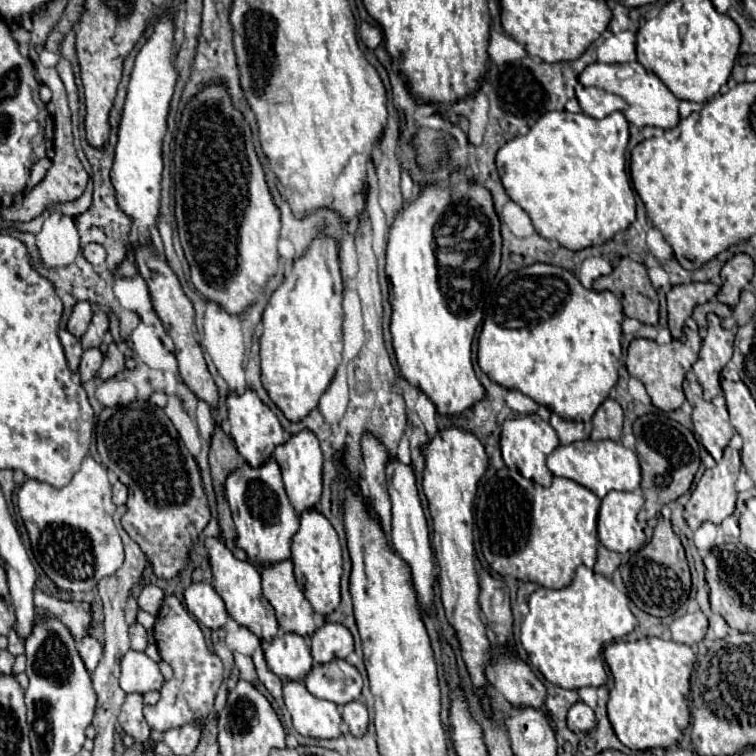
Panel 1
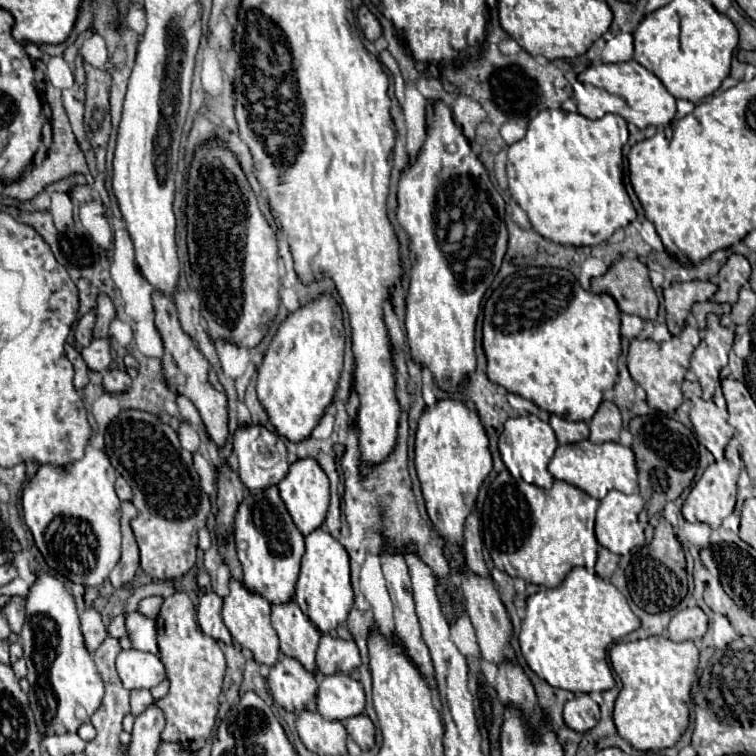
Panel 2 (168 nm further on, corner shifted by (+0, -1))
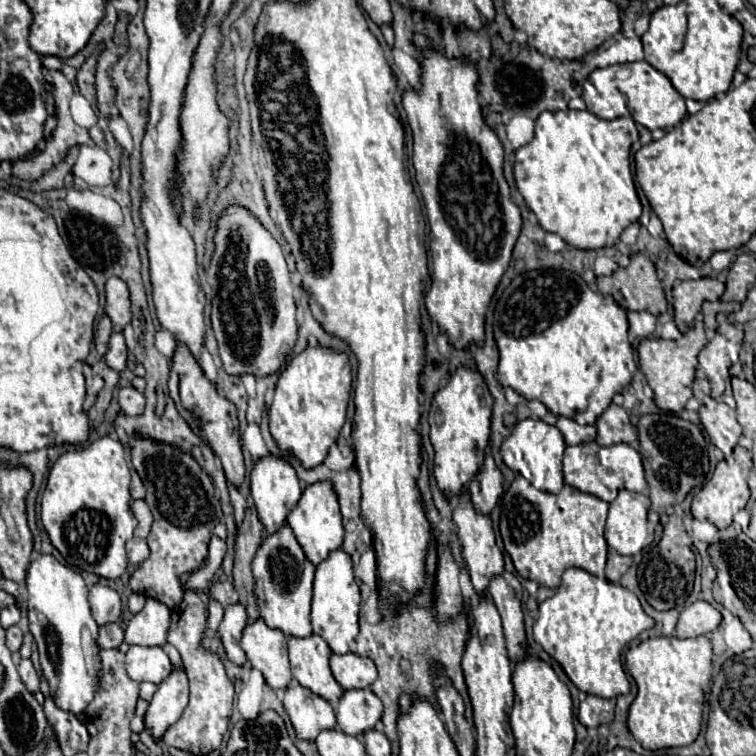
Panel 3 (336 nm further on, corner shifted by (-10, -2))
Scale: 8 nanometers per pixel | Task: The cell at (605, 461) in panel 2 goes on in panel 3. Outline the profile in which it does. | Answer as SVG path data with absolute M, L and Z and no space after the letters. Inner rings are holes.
M591 441L567 447L563 455L563 477L567 485L583 493L591 493L607 503L611 503L621 489L635 493L643 493L647 489L641 455L627 443L615 443L611 447L603 447Z

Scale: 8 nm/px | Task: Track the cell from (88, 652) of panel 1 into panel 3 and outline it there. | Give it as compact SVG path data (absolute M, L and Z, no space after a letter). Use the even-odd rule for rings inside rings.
M93 585L89 591L89 605L91 605L91 613L93 619L97 621L99 627L113 623L119 619L121 615L121 599L119 595L103 585Z

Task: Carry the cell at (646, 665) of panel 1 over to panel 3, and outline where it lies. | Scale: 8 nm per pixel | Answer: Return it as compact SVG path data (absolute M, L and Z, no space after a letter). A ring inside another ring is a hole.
M738 618L738 636L726 636L725 643L719 644L715 631L693 639L679 637L651 637L637 647L631 647L625 655L625 667L637 683L637 697L629 707L629 731L643 749L657 751L669 747L691 745L701 729L705 687L709 685L716 669L723 663L750 649L753 640Z

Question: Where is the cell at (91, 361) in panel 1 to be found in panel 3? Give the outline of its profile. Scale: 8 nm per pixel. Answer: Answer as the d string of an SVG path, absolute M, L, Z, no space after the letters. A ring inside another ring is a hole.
M113 333L109 339L109 349L103 355L107 367L111 367L113 371L123 371L125 369L125 361L127 361L127 347L125 347L125 339L123 333Z

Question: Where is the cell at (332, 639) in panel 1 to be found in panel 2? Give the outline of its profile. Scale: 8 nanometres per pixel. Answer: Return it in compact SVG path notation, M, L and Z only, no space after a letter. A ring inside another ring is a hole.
M329 634L321 636L317 648L317 666L325 676L351 674L357 666L361 666L357 644L353 640L333 638Z

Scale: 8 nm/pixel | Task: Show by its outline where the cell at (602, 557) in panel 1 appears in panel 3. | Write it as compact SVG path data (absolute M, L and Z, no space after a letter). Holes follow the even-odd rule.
M609 551L607 555L607 567L605 567L605 577L613 583L619 583L621 575L631 567L633 559L631 557L625 557L625 555L619 555L617 551Z

